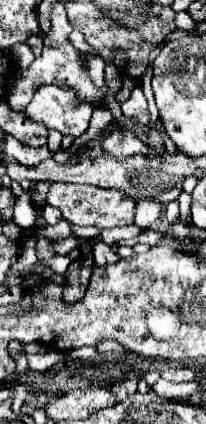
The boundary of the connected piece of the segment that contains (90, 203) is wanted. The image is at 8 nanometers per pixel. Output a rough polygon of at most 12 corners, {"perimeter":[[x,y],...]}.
{"perimeter":[[55,182],[46,203],[77,226],[135,220],[121,190]]}

